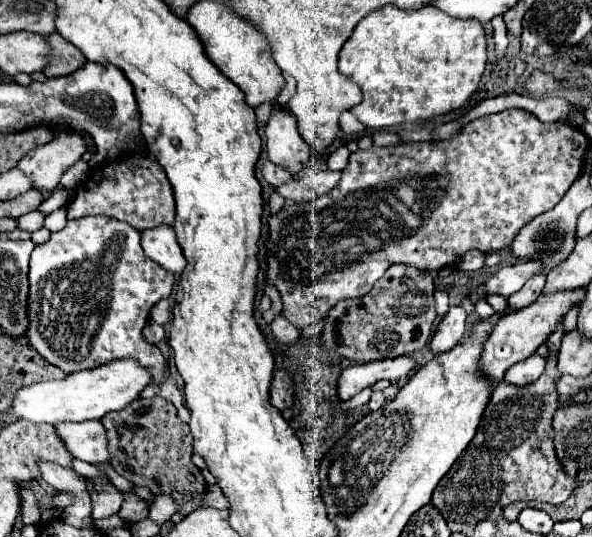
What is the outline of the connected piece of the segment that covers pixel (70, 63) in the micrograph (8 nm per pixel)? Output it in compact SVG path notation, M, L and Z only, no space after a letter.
M57 32L49 34L49 40L51 40L51 46L55 48L55 52L51 52L51 68L43 70L47 74L47 78L69 76L87 64L87 58L83 56L83 52L79 48L75 48L73 44L69 44L67 40L63 40Z

